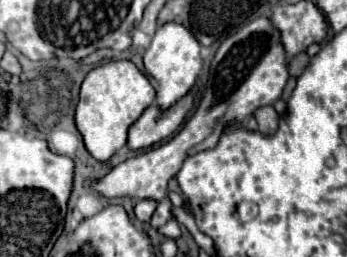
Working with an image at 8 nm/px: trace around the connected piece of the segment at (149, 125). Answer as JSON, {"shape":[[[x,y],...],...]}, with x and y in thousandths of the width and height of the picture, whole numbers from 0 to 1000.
{"shape":[[[559,346],[524,377],[496,424],[461,440],[461,424],[450,424],[450,409],[432,409],[392,479],[375,486],[369,502],[369,572],[375,580],[427,580],[461,549],[473,549],[478,533],[490,533],[496,518],[513,510],[513,494],[524,486],[536,440],[553,424],[559,409]]]}

